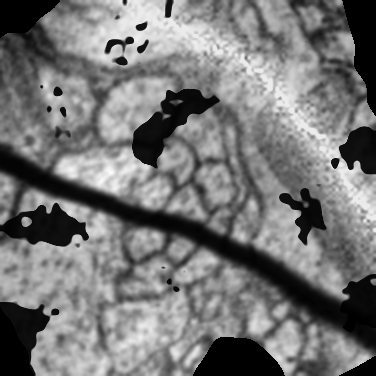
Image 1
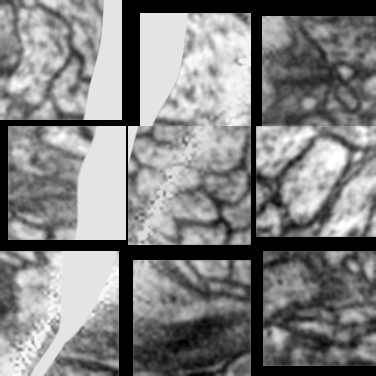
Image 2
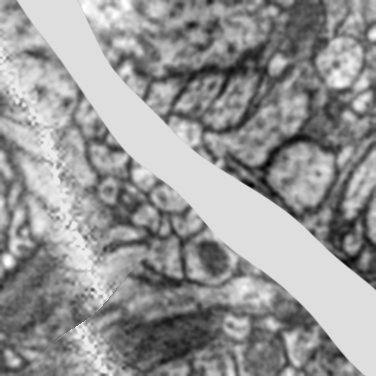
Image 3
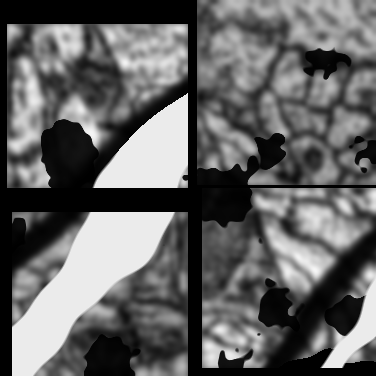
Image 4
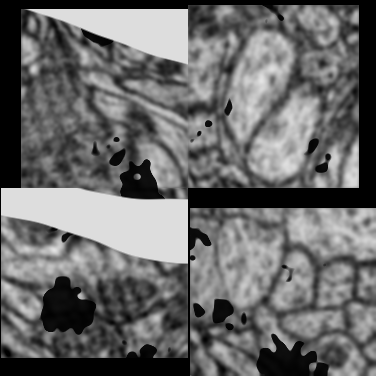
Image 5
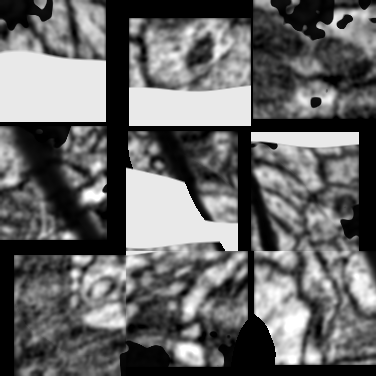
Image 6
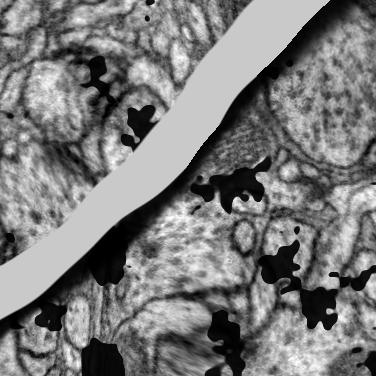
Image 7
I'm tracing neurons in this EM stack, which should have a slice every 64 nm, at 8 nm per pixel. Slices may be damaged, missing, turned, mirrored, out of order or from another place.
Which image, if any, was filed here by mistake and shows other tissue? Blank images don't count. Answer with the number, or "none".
7

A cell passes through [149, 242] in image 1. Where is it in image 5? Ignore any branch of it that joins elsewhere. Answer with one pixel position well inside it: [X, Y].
[334, 288]

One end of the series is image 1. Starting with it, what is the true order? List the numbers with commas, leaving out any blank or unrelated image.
1, 2, 3, 4, 5, 6

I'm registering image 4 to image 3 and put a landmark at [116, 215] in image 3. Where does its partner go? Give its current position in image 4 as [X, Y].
[300, 175]

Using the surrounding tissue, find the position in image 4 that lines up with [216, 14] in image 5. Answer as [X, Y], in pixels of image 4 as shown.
[32, 42]

